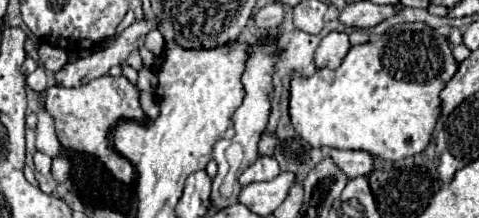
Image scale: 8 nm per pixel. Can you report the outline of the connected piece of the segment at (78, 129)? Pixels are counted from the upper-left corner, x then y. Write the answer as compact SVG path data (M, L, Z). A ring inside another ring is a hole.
M101 76L91 80L85 86L79 88L63 88L63 86L53 86L47 88L47 100L45 100L45 110L51 114L55 122L55 132L61 144L67 150L73 152L85 152L93 154L99 158L105 168L115 176L115 180L123 184L131 184L135 178L135 168L133 164L117 154L117 150L111 144L111 130L121 122L121 120L145 120L145 112L139 106L139 88L131 84L125 76L113 78L113 76Z

